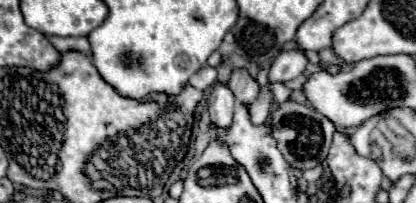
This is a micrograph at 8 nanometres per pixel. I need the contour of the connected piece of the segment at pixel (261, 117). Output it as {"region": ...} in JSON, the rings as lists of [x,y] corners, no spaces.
{"region":[[[262,87],[258,99],[250,105],[250,115],[252,115],[252,123],[260,125],[260,123],[266,123],[268,117],[270,117],[270,111],[272,111],[272,103],[274,99],[268,99],[268,89]]]}

